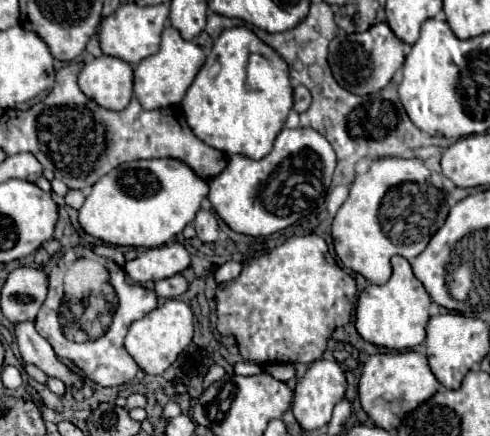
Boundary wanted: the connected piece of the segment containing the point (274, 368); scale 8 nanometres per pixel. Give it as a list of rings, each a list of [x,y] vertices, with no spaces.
[[[272,363],[266,367],[266,373],[270,373],[274,379],[278,381],[288,381],[294,377],[294,369],[292,365],[280,365],[280,363]]]

